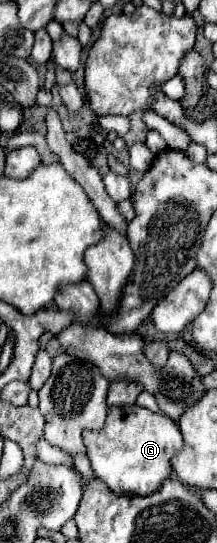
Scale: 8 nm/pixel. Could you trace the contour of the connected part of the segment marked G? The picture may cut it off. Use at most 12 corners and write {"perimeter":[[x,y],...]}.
{"perimeter":[[137,404],[85,432],[115,494],[155,494],[183,448],[179,424]]}

